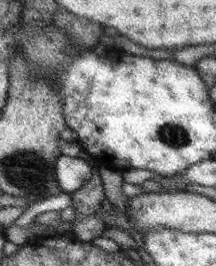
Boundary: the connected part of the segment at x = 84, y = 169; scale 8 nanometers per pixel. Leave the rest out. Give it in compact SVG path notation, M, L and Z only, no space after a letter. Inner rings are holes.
M61 155L56 162L56 179L63 192L73 192L83 186L94 173L93 166L79 157Z

